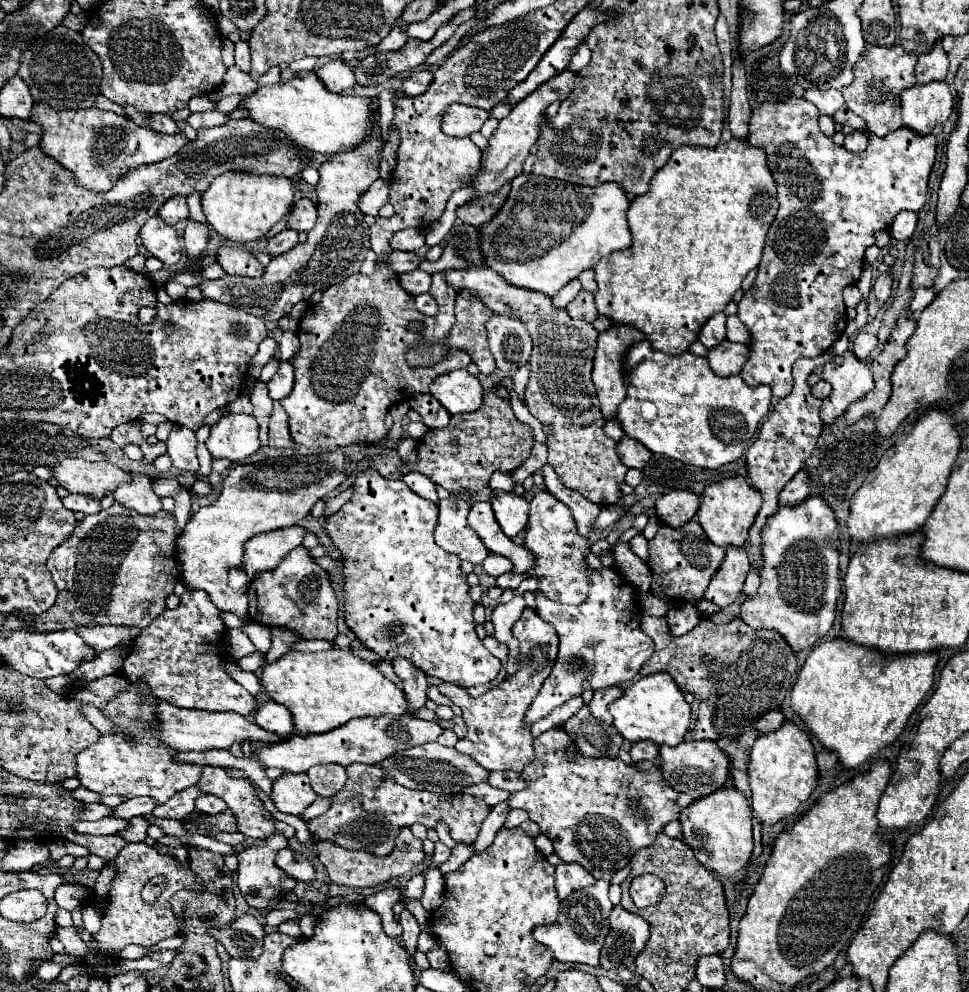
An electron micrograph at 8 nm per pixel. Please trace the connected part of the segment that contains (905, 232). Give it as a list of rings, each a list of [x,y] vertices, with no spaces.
[[[908,210],[900,212],[894,218],[894,224],[890,228],[890,236],[896,240],[910,240],[914,230],[916,230],[916,220],[918,220],[916,212],[908,212]]]

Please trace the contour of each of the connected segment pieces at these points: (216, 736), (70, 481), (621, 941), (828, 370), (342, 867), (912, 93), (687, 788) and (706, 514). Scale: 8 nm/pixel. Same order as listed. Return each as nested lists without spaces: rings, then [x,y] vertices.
[[[168,702],[158,704],[158,720],[160,720],[160,730],[156,736],[164,744],[172,744],[174,750],[212,750],[212,748],[224,748],[230,750],[232,744],[244,744],[244,742],[260,742],[260,744],[276,744],[280,740],[288,740],[288,736],[276,736],[272,732],[262,730],[250,718],[234,714],[234,712],[200,712],[200,710],[186,710],[186,708],[176,708]]]
[[[82,458],[64,460],[52,466],[54,478],[70,494],[84,494],[96,500],[112,494],[120,484],[130,482],[130,474],[112,466],[110,462],[88,462]]]
[[[614,906],[610,914],[610,932],[606,936],[600,966],[606,970],[612,968],[630,968],[636,956],[644,950],[650,938],[650,926],[636,914],[626,912],[622,906]]]
[[[852,352],[824,364],[822,378],[832,384],[832,394],[822,402],[822,422],[834,424],[844,416],[846,408],[874,388],[870,368]]]
[[[404,828],[396,840],[396,848],[390,856],[386,858],[378,858],[372,856],[368,852],[362,850],[346,850],[346,848],[338,848],[332,842],[322,842],[318,844],[318,852],[320,852],[320,862],[328,868],[330,880],[334,884],[346,884],[346,886],[358,886],[358,888],[374,888],[378,884],[384,884],[392,878],[400,878],[408,872],[412,872],[418,864],[424,862],[424,850],[422,850],[422,840],[418,840],[410,828]]]
[[[930,82],[916,84],[904,92],[900,92],[902,104],[902,120],[904,126],[912,132],[926,136],[938,124],[944,124],[952,112],[952,94],[946,82]]]
[[[692,740],[692,742],[682,742],[678,746],[672,746],[672,748],[660,746],[660,770],[662,770],[662,778],[672,788],[676,788],[678,792],[686,792],[694,800],[698,800],[716,792],[716,788],[722,788],[728,784],[732,764],[730,764],[730,758],[718,748],[716,742]]]
[[[726,478],[716,484],[710,484],[700,496],[700,510],[696,514],[696,522],[702,526],[712,544],[728,548],[728,546],[744,546],[748,540],[748,530],[754,524],[756,512],[760,510],[762,498],[756,488],[752,488],[744,478]]]

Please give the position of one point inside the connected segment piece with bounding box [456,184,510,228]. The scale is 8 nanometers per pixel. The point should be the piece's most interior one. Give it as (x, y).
(485, 209)

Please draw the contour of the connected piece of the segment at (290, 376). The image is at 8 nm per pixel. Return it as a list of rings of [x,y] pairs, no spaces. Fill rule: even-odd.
[[[280,362],[278,372],[268,382],[268,396],[272,400],[282,400],[292,392],[294,386],[294,366],[288,362]]]

